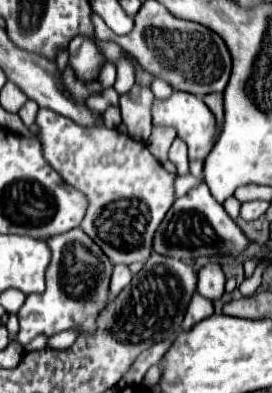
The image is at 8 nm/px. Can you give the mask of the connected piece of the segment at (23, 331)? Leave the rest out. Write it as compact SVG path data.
M72 228L64 234L46 240L52 260L46 268L46 290L42 294L30 294L18 312L20 334L18 342L24 346L38 334L54 336L68 328L78 328L80 334L94 332L96 316L108 302L108 284L112 264L96 242L84 234L82 228Z

